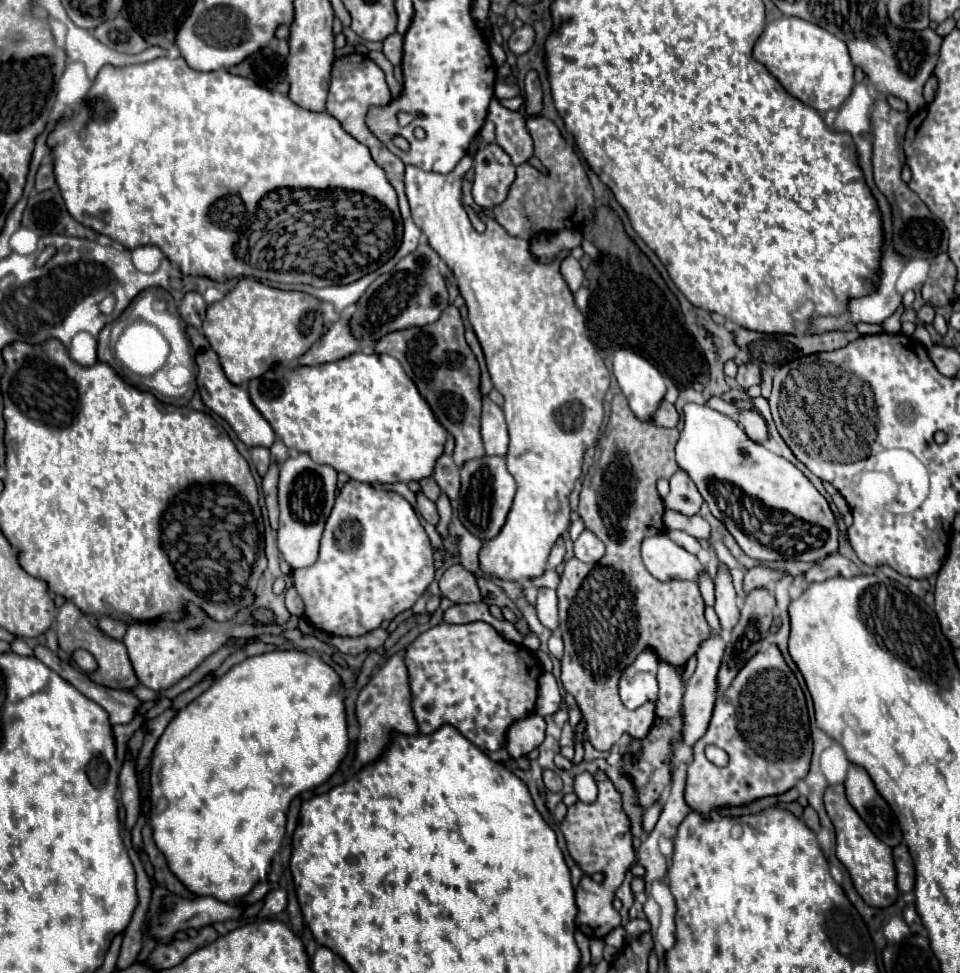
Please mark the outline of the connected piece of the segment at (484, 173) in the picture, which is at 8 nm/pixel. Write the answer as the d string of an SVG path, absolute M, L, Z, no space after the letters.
M496 144L482 146L476 156L476 178L472 182L472 196L478 206L490 210L498 206L506 194L510 184L514 182L516 166L512 158Z

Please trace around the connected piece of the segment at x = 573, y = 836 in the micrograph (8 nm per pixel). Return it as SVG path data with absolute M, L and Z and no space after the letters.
M594 772L594 780L598 784L598 798L592 804L576 802L568 808L566 818L560 824L560 830L566 838L566 846L570 856L580 864L586 874L604 872L608 884L620 886L626 870L634 862L634 846L632 846L632 822L622 810L622 796L616 786L610 782L606 772Z

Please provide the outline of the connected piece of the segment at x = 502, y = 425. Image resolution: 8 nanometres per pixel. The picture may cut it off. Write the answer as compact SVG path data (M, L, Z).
M484 398L484 402L482 402L480 428L486 454L504 458L508 452L506 420L504 420L502 408L496 406L490 398Z

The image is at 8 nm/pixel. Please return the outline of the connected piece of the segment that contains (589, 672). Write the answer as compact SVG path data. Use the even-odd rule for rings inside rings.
M616 394L612 398L612 412L610 412L610 420L606 424L606 430L602 434L602 438L598 440L598 450L594 454L594 464L590 466L588 474L584 476L584 482L582 482L582 492L580 492L580 506L578 506L578 514L580 518L584 520L584 526L586 530L594 532L598 538L602 538L602 542L606 544L606 556L598 562L598 564L586 564L582 560L576 560L576 558L570 558L564 566L564 572L560 576L560 584L556 588L558 592L558 606L560 606L560 632L562 632L562 638L564 638L564 656L562 656L562 684L566 688L566 692L570 692L580 710L582 710L582 718L584 722L588 724L586 728L586 738L592 742L592 746L596 750L602 750L602 752L608 752L620 738L622 732L628 732L632 738L644 738L650 728L652 728L652 722L656 718L655 704L646 703L642 705L638 710L628 710L622 702L620 702L620 696L618 692L618 678L622 674L622 668L626 668L630 662L634 662L634 658L642 652L642 648L654 648L654 652L660 656L660 660L664 662L670 662L674 666L684 666L686 660L696 652L696 648L700 648L700 644L704 640L708 640L708 636L712 634L710 632L710 626L704 618L704 600L700 596L700 590L698 590L698 584L696 582L686 582L686 580L672 580L672 582L662 582L662 580L656 580L644 566L642 558L640 558L640 544L644 538L648 538L648 532L650 536L656 536L656 534L662 534L664 532L664 502L656 490L656 482L660 478L666 478L666 476L672 476L676 470L678 470L678 464L676 464L676 440L680 438L680 430L666 430L662 426L656 426L656 424L642 424L640 420L636 420L636 416L630 412L626 400L622 394Z

